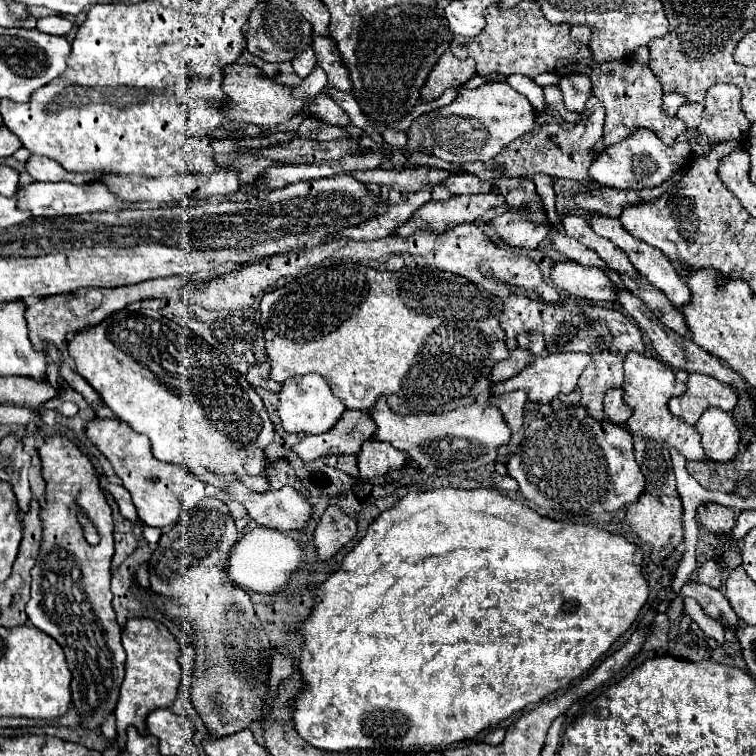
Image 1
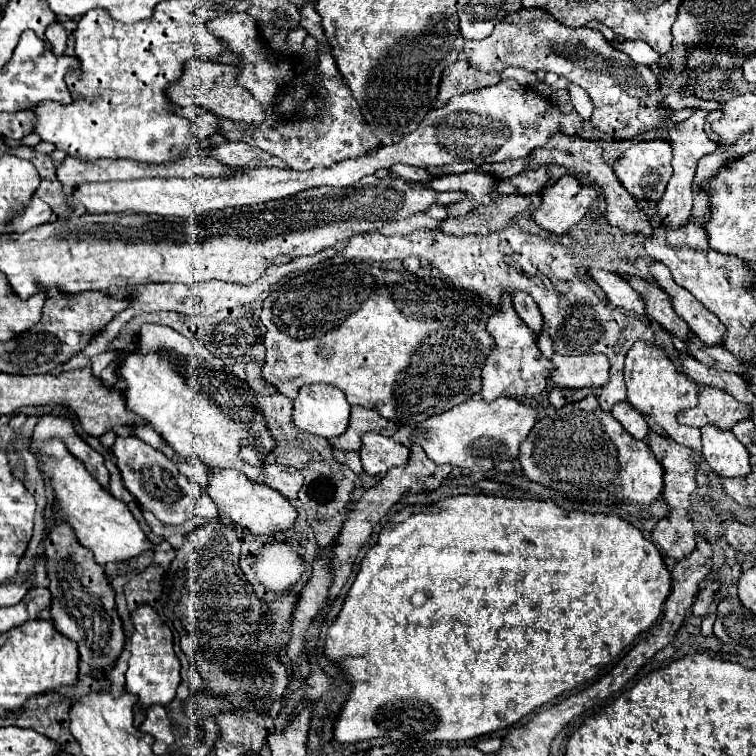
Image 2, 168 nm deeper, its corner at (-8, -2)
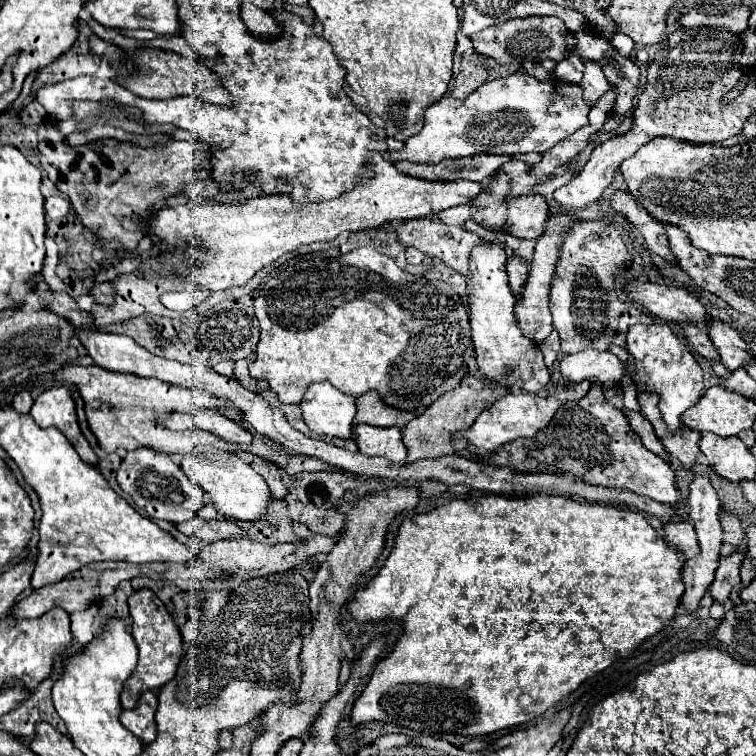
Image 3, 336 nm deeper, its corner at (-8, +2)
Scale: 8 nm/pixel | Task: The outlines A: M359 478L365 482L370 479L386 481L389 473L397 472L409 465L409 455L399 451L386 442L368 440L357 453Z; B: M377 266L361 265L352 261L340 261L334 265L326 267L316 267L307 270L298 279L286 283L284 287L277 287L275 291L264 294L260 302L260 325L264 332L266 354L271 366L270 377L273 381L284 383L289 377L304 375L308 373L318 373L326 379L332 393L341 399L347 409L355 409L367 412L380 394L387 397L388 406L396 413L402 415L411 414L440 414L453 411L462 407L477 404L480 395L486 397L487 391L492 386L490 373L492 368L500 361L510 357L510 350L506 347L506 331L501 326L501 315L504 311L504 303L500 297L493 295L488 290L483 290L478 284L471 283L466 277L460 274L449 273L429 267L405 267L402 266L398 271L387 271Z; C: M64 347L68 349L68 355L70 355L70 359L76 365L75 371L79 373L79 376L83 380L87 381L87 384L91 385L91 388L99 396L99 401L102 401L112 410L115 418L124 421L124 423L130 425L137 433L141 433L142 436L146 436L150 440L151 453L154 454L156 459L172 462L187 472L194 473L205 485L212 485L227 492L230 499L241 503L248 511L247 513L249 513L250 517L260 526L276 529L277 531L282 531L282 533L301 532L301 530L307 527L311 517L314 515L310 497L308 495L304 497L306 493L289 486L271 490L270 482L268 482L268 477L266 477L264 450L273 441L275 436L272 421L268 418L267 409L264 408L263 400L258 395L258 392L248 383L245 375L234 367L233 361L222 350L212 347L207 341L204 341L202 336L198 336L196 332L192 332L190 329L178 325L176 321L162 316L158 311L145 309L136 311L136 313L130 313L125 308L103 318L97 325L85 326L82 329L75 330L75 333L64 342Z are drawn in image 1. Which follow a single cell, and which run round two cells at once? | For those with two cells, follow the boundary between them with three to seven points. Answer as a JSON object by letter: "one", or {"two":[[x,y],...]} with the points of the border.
{"A":"one","B":"one","C":{"two":[[270,490],[254,492],[241,483],[233,483],[227,491]]}}

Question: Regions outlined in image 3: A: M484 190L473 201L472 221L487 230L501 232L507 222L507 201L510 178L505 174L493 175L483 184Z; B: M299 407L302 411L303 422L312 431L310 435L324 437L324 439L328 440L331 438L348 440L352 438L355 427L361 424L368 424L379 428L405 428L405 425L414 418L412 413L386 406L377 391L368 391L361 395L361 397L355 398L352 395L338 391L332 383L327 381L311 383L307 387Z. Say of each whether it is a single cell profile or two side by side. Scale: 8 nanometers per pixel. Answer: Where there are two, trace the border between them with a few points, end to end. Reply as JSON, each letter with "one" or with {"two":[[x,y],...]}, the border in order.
{"A":"one","B":{"two":[[355,398],[356,409],[352,419],[352,426],[354,428]]}}

